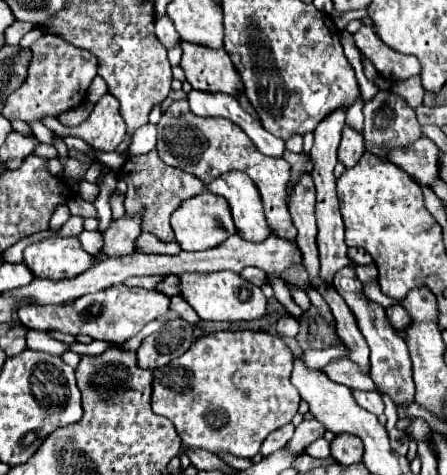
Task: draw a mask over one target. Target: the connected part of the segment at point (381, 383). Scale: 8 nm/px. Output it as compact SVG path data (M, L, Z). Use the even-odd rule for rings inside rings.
M349 264L345 268L341 268L335 274L333 280L335 290L341 294L341 298L347 302L347 306L351 308L351 312L357 318L359 330L365 336L369 350L371 350L371 370L369 376L375 382L377 390L385 396L389 396L395 406L409 406L413 402L413 394L415 394L415 386L413 386L413 376L411 376L411 362L409 362L409 352L405 350L405 342L403 338L397 334L397 330L391 326L385 308L379 306L377 302L371 302L365 292L363 292L363 282L357 278L355 274L355 266Z

